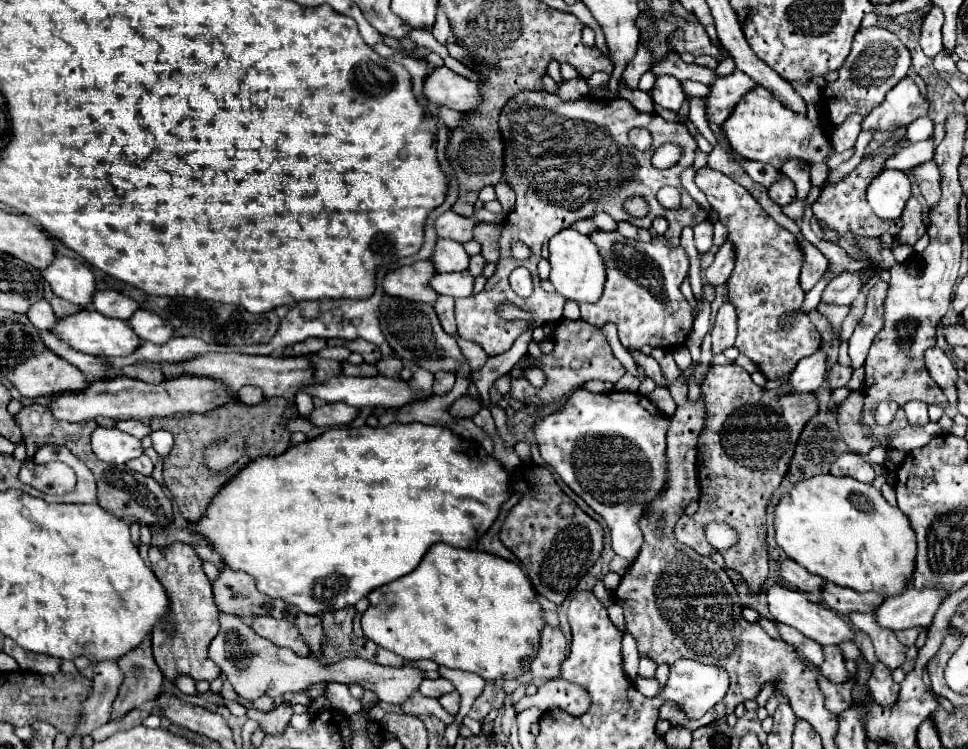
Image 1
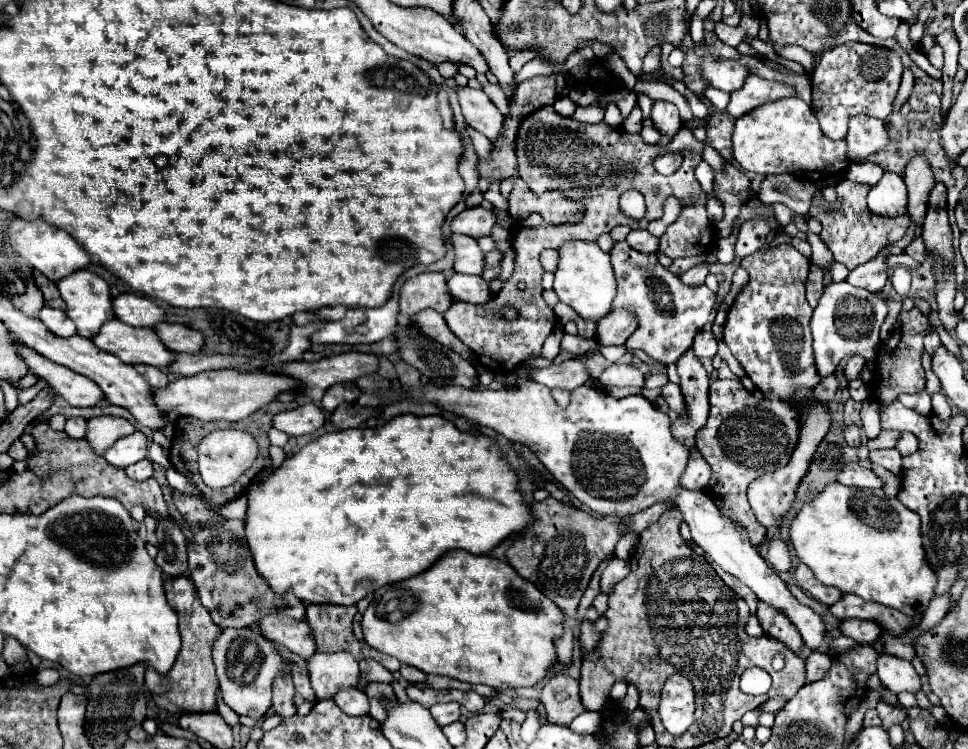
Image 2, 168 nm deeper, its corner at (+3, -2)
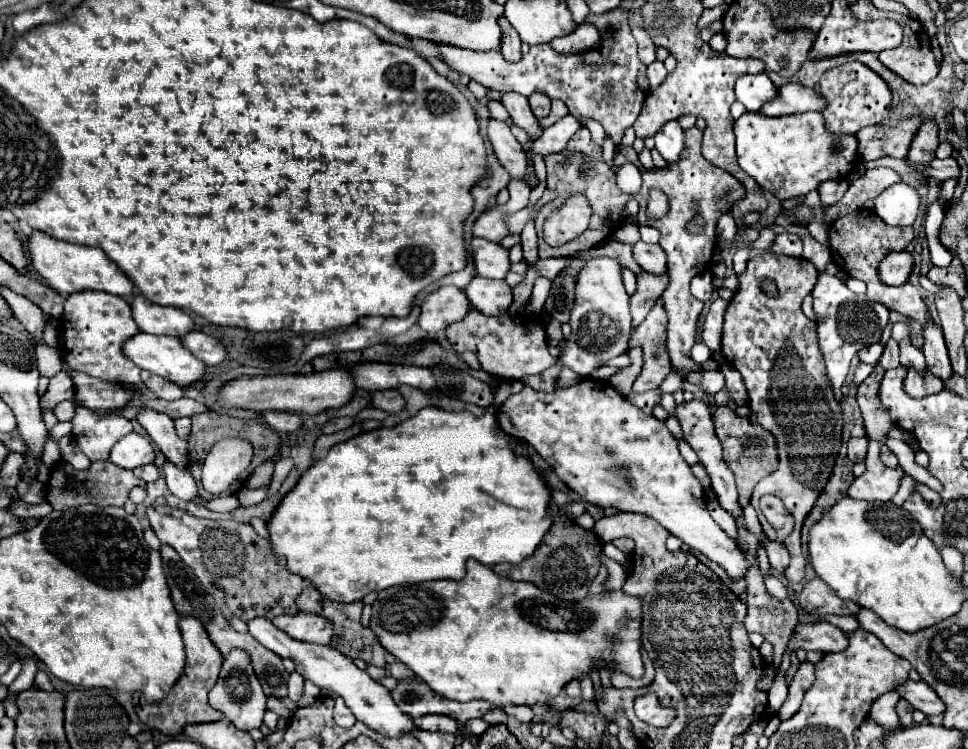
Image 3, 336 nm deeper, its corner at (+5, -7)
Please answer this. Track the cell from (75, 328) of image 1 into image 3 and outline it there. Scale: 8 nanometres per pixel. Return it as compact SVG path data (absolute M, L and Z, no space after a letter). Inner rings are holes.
M137 333L135 337L129 337L123 343L123 355L127 359L131 359L137 367L147 369L155 375L161 375L179 387L187 387L187 385L203 379L203 373L205 373L205 363L195 359L175 337L159 337L159 335L149 335L149 333Z

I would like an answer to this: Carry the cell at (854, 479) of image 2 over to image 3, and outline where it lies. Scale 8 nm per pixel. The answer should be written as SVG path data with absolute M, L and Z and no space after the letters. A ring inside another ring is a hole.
M869 455L867 471L853 479L853 483L847 489L847 495L853 499L865 499L865 501L891 501L891 497L899 489L899 479L903 475L903 469L889 469L885 467L877 455ZM873 459L873 461L871 461Z

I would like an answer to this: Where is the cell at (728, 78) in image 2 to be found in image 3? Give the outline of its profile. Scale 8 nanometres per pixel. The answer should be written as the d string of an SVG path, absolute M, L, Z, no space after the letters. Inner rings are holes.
M765 73L757 75L741 75L735 83L735 97L741 101L749 111L757 111L763 103L771 101L777 93L777 87Z

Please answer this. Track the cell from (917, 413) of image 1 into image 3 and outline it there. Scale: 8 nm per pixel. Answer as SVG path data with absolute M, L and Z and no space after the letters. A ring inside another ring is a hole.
M907 369L907 377L905 377L905 383L903 383L903 389L909 397L915 397L915 399L923 399L923 397L929 397L933 393L939 393L943 389L943 381L939 381L935 375L931 373L917 373L915 369Z

